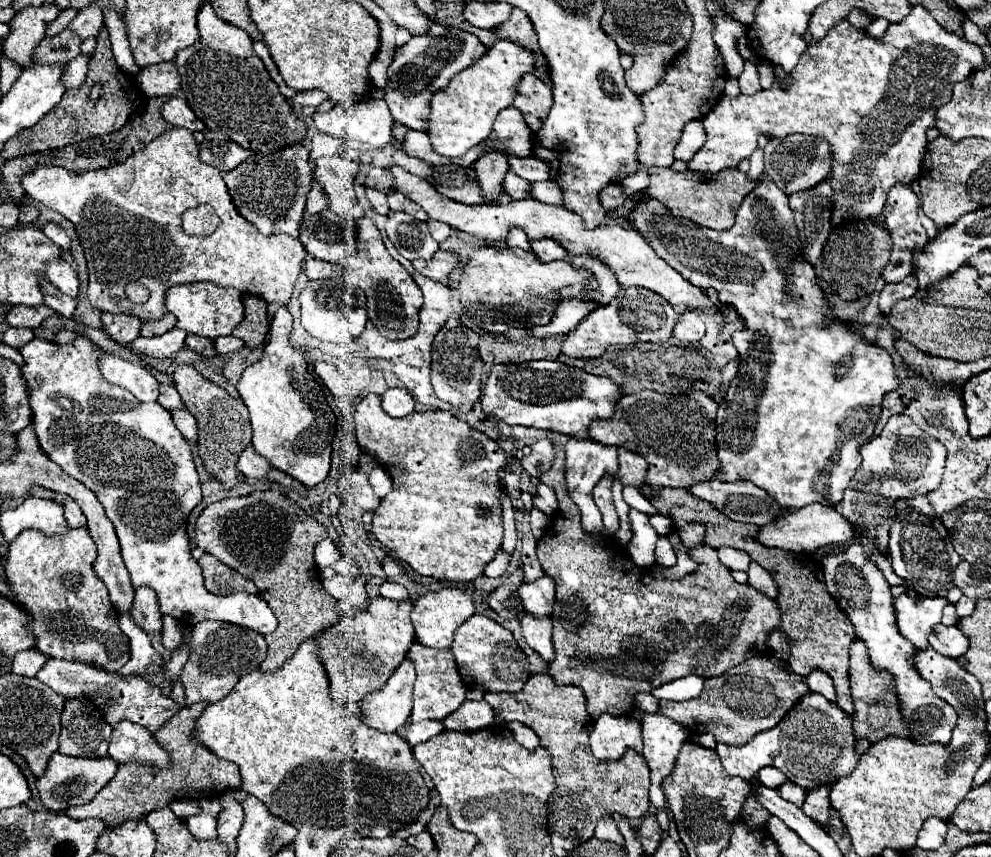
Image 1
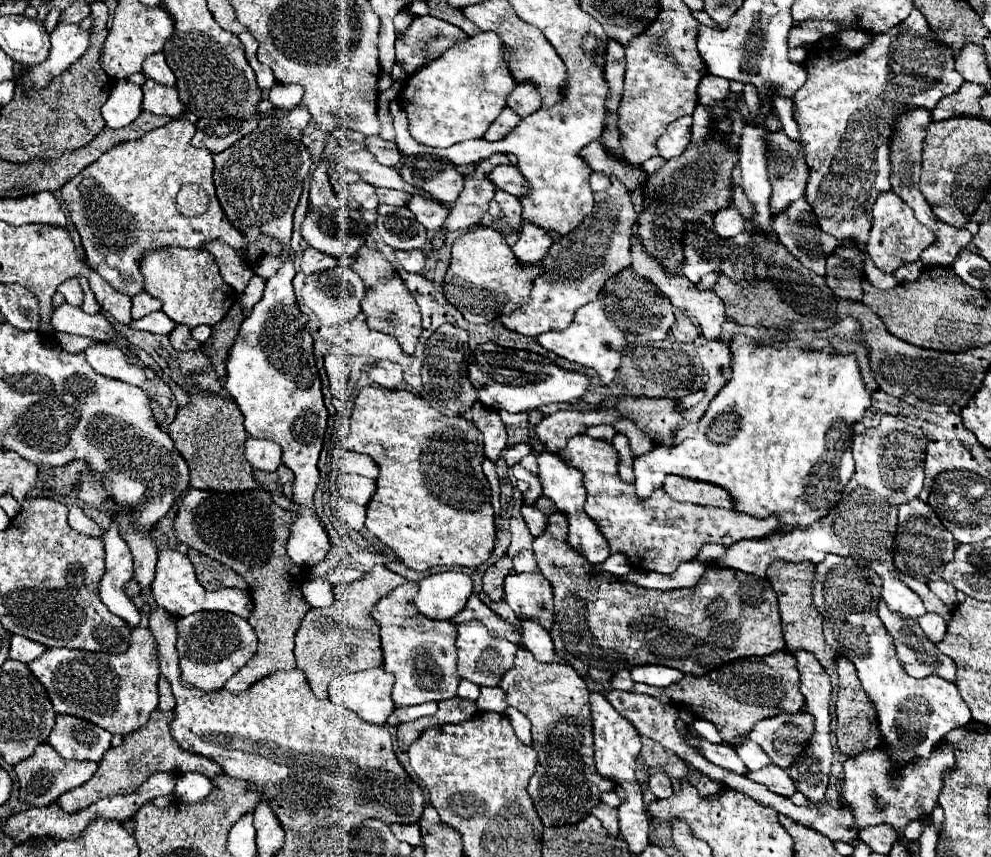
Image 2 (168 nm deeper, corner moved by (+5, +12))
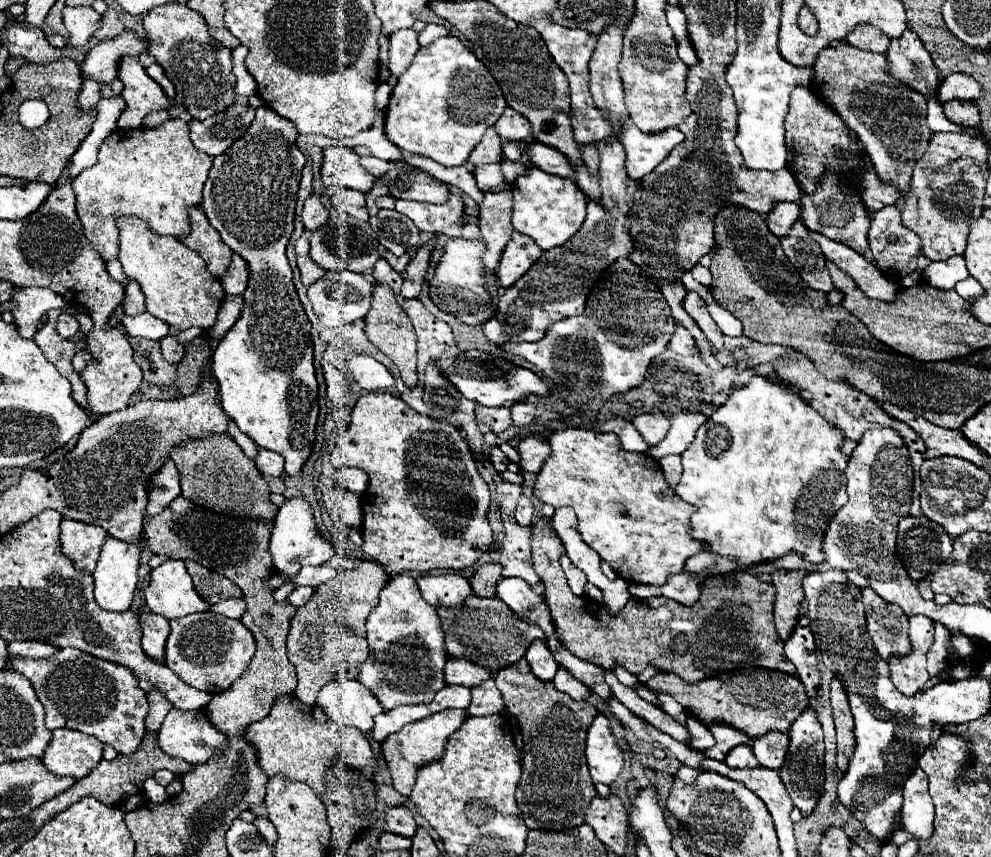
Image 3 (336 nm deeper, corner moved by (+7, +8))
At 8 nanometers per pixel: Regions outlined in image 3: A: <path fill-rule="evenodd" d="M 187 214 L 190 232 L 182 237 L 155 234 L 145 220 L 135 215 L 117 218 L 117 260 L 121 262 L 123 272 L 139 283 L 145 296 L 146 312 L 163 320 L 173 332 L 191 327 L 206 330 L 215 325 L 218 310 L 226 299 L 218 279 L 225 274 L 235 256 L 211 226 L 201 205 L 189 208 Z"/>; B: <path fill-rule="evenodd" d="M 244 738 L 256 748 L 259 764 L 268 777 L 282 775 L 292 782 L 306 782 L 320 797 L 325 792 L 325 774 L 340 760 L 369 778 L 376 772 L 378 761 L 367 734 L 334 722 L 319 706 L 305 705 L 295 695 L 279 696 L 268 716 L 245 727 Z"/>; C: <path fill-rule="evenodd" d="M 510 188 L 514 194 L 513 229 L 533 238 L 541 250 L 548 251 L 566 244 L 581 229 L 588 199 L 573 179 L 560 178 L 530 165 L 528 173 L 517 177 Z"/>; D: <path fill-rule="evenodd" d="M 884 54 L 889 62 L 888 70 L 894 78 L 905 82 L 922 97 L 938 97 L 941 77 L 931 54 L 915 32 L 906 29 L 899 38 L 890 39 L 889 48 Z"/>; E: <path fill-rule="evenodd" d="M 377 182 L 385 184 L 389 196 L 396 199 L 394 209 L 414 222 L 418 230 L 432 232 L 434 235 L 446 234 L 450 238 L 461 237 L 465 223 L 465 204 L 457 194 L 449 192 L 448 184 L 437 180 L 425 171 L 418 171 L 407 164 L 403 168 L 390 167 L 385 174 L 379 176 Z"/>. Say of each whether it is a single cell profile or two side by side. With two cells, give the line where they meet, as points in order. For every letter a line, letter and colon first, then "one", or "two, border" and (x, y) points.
A: two, border (178, 237), (183, 244), (192, 249), (202, 259), (206, 268), (218, 278)
B: one
C: one
D: one
E: two, border (450, 193), (443, 203), (428, 203), (404, 198), (396, 199)

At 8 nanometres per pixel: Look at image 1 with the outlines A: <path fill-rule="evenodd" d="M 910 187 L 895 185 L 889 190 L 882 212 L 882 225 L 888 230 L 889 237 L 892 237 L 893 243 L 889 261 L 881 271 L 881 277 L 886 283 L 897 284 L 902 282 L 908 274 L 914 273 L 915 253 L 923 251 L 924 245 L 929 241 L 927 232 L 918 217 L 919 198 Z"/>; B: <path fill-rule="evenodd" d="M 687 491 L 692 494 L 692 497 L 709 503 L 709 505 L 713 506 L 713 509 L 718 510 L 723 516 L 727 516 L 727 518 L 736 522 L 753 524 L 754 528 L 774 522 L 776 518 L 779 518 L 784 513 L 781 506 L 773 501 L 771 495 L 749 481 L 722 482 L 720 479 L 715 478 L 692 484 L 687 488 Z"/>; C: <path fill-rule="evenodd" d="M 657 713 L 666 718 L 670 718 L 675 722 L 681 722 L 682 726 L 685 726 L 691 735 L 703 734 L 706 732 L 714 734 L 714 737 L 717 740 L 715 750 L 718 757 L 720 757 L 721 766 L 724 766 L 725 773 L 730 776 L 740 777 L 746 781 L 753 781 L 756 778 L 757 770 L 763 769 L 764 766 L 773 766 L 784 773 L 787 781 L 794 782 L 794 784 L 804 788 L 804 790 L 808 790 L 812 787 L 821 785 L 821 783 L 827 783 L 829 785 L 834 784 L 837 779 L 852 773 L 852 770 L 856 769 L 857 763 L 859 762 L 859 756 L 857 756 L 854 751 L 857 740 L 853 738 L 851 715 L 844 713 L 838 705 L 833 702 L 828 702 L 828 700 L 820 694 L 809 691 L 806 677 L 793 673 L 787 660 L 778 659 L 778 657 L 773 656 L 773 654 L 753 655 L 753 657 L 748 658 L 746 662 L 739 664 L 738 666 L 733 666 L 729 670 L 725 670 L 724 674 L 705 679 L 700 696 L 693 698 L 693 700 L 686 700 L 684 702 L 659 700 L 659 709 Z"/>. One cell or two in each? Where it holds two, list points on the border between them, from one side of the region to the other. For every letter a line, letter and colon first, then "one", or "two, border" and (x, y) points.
A: one
B: one
C: two, border (808, 690), (797, 704), (775, 725), (759, 731), (742, 745), (717, 743)

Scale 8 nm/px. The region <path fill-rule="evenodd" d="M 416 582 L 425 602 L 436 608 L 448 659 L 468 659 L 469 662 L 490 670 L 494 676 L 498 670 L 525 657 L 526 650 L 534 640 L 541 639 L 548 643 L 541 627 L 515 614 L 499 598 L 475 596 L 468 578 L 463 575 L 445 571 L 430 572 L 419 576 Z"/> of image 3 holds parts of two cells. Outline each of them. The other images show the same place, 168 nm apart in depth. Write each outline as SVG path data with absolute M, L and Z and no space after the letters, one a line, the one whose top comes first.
M452 572L424 573L416 579L422 598L433 608L453 609L472 594L468 578Z
M471 594L462 604L453 609L436 609L445 640L445 651L448 659L468 659L477 666L490 670L494 676L498 670L511 666L525 657L526 650L536 639L548 643L548 638L541 627L515 614L497 597L480 598Z

